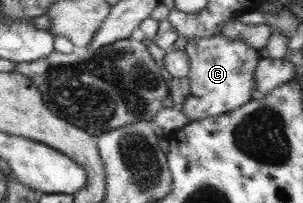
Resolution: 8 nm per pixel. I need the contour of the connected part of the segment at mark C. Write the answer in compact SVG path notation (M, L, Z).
M222 34L203 38L189 38L185 52L190 58L190 69L187 77L191 82L189 86L190 93L180 108L184 115L188 116L189 120L200 121L209 116L222 115L243 106L252 98L260 95L254 89L254 76L257 63L262 57L259 50L249 47L243 39L230 38Z

